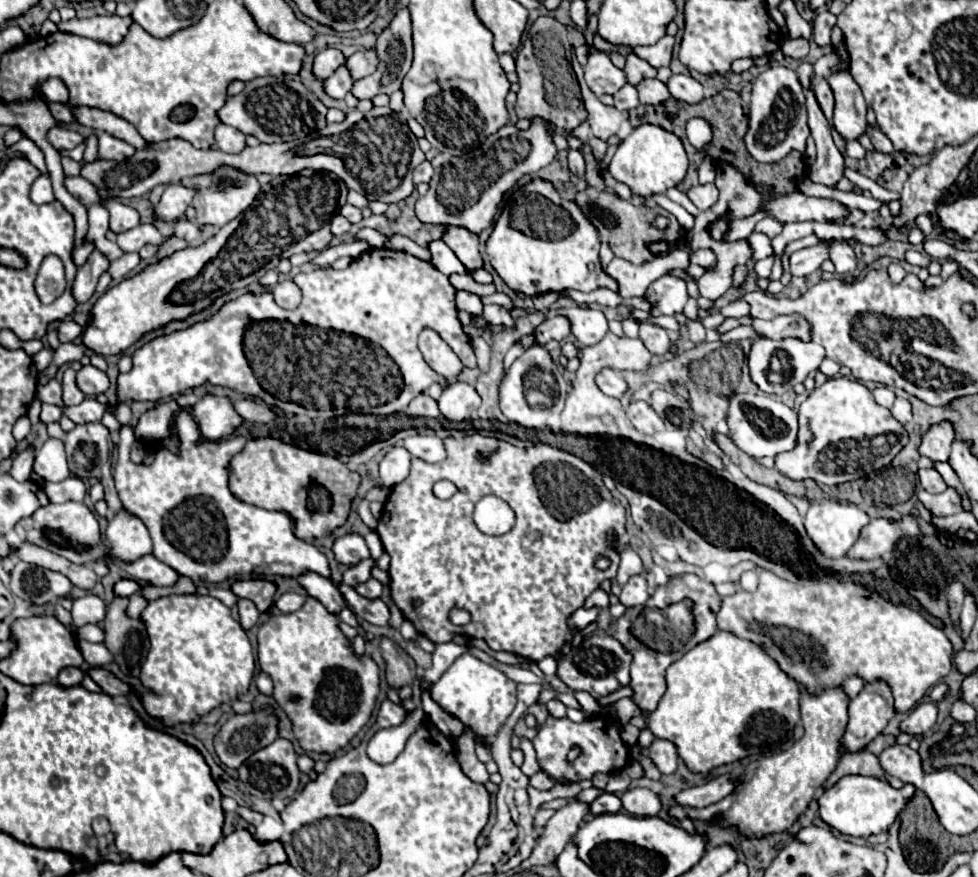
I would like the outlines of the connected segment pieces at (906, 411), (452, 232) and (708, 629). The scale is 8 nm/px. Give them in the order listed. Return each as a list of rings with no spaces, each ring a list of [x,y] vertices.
[[[897,398],[893,408],[891,408],[893,416],[901,422],[901,424],[907,424],[911,420],[911,404],[905,400],[905,398]]]
[[[445,226],[441,240],[457,254],[457,258],[465,260],[467,274],[483,268],[483,258],[479,252],[479,236],[463,226]]]
[[[681,574],[673,576],[659,590],[661,596],[651,596],[647,602],[649,606],[669,606],[675,600],[683,600],[683,596],[687,596],[693,602],[691,612],[695,620],[695,632],[685,645],[686,651],[717,632],[715,616],[721,608],[721,596],[715,592],[715,586],[711,582],[705,582],[695,574]]]

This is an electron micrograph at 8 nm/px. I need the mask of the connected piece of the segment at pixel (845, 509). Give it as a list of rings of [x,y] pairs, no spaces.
[[[819,500],[811,502],[807,514],[805,514],[805,530],[807,536],[813,540],[813,544],[819,548],[819,552],[827,558],[841,558],[849,552],[851,544],[859,538],[859,532],[865,524],[869,524],[871,518],[855,504],[841,504],[837,500]]]

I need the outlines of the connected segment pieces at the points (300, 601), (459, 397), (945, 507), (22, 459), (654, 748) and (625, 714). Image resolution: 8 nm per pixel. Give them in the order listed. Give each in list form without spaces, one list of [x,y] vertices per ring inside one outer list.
[[[287,592],[287,594],[283,594],[281,598],[275,600],[275,606],[281,612],[295,612],[305,604],[305,600],[307,600],[307,596],[301,596],[301,594],[295,594],[295,592]]]
[[[453,382],[439,398],[441,414],[451,422],[463,422],[477,418],[477,408],[481,404],[479,394],[473,386],[465,382]]]
[[[947,488],[941,494],[929,494],[927,490],[920,489],[917,493],[921,504],[933,514],[933,516],[951,516],[961,512],[961,500],[953,488]]]
[[[29,446],[25,452],[21,452],[21,454],[17,454],[17,456],[15,456],[13,466],[11,466],[9,474],[11,474],[11,476],[17,480],[17,482],[25,482],[25,480],[29,480],[33,454],[35,454],[35,450],[33,450],[33,446]]]
[[[653,740],[653,744],[647,748],[647,756],[661,774],[673,774],[677,770],[679,758],[675,752],[675,744],[671,744],[669,740]]]
[[[621,698],[621,700],[617,700],[613,706],[615,706],[615,710],[617,710],[617,718],[619,718],[623,724],[627,724],[631,716],[639,716],[639,714],[641,714],[639,706],[637,706],[631,698]]]

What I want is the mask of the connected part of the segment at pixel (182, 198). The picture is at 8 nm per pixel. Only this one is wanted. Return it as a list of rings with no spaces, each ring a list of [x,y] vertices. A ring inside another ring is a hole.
[[[169,184],[159,200],[159,204],[153,206],[153,216],[159,222],[177,222],[185,216],[187,206],[193,200],[195,190],[185,188],[181,184]]]

